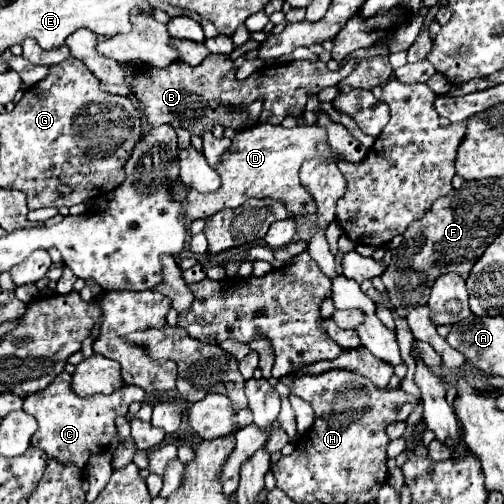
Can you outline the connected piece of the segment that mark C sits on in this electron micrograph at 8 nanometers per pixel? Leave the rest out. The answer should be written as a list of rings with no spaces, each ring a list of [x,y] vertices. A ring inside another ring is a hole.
[[[58,374],[44,390],[24,398],[24,412],[36,418],[38,432],[32,436],[32,446],[44,450],[48,460],[58,460],[68,466],[74,464],[84,468],[88,458],[106,452],[110,440],[116,436],[116,416],[126,416],[132,402],[144,402],[146,392],[136,386],[124,386],[110,396],[96,394],[90,398],[80,398],[70,388],[70,374]]]

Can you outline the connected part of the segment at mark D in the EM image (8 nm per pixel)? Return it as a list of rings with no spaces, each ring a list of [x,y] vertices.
[[[258,124],[248,130],[240,130],[232,138],[232,146],[228,148],[228,156],[220,162],[220,168],[216,168],[222,186],[216,192],[200,194],[196,188],[186,186],[186,218],[192,220],[206,220],[212,214],[224,210],[224,208],[236,208],[244,204],[248,198],[272,198],[280,200],[284,208],[292,214],[314,214],[316,204],[312,202],[312,196],[304,190],[298,178],[298,170],[302,162],[316,152],[318,144],[326,144],[326,130],[320,126],[294,126],[294,128],[282,128],[272,124]]]

